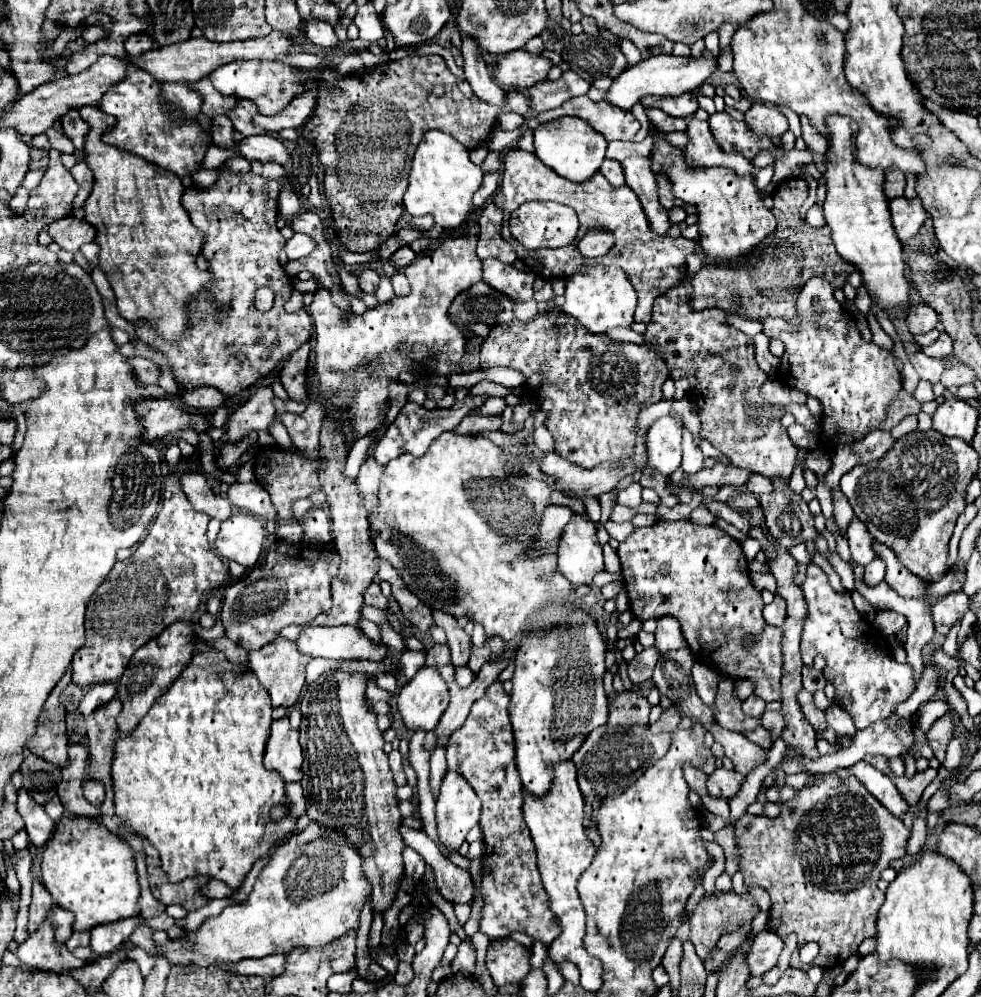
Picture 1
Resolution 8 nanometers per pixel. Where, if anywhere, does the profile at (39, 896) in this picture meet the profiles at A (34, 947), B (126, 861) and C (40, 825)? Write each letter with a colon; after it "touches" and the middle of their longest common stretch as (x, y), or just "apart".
A: touches (39, 926)
B: touches (46, 889)
C: apart

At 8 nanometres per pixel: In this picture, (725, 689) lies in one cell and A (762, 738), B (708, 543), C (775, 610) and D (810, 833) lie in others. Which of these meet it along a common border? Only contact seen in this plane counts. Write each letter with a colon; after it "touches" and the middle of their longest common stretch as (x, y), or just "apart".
A: touches (752, 729)
B: touches (729, 677)
C: apart
D: apart

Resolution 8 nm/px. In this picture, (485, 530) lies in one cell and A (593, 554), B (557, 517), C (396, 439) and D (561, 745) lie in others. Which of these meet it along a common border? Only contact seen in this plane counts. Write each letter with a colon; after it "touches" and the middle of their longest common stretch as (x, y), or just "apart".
A: touches (562, 573)
B: touches (538, 533)
C: touches (420, 455)
D: touches (532, 635)

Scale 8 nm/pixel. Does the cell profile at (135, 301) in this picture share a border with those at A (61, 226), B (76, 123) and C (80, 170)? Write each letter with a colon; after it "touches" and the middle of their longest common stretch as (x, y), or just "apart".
A: touches (93, 227)
B: touches (88, 126)
C: touches (93, 180)

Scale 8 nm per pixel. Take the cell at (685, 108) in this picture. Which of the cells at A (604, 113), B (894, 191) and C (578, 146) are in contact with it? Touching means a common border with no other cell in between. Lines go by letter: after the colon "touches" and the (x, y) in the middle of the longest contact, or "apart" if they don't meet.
A: apart
B: apart
C: apart

